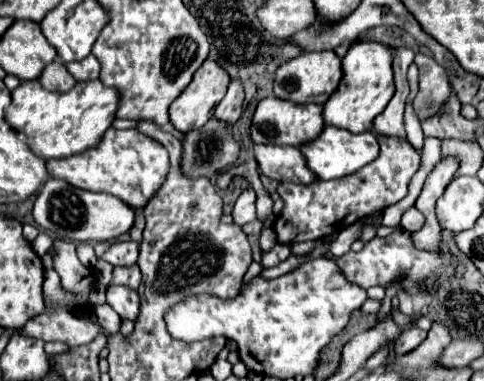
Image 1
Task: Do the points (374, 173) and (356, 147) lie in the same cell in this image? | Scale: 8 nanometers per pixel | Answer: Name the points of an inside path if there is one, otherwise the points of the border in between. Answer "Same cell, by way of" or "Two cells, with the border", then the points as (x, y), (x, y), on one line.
Two cells, with the border (316, 179), (334, 180), (354, 175), (355, 172), (366, 167), (367, 164), (374, 163), (378, 159), (380, 152), (380, 146), (375, 133)

